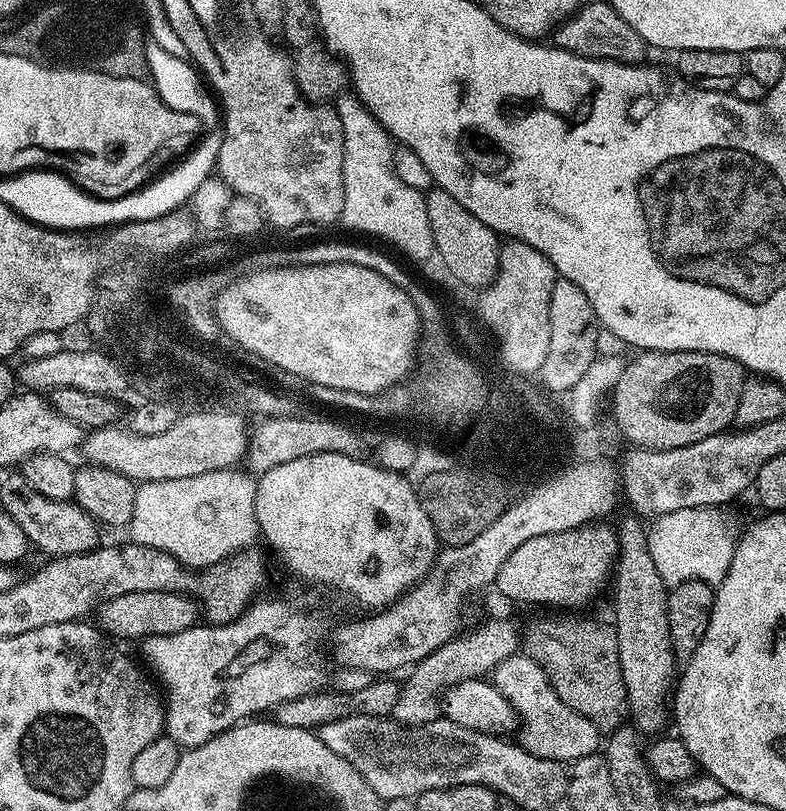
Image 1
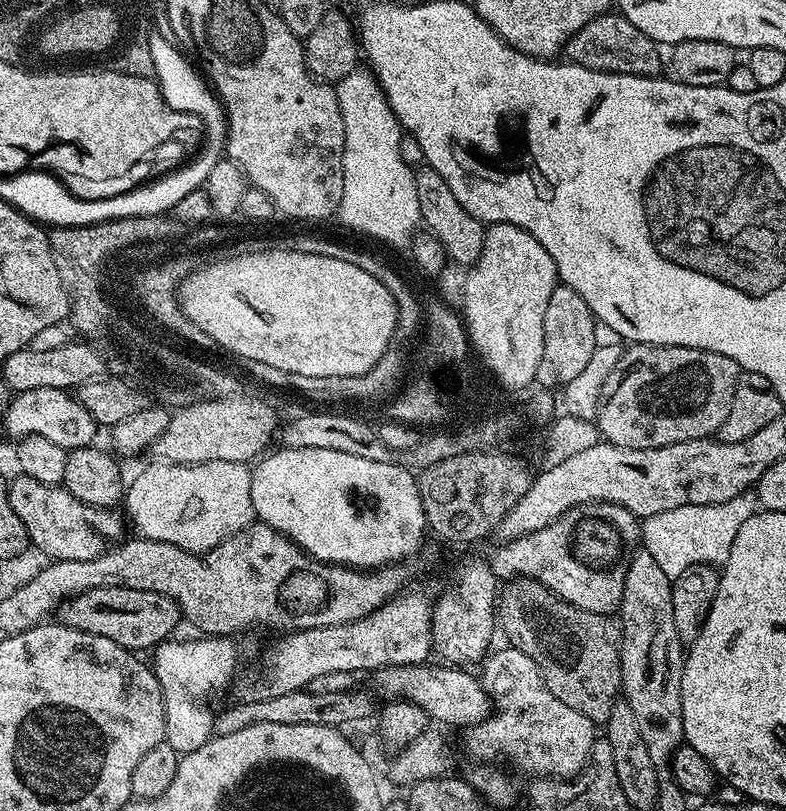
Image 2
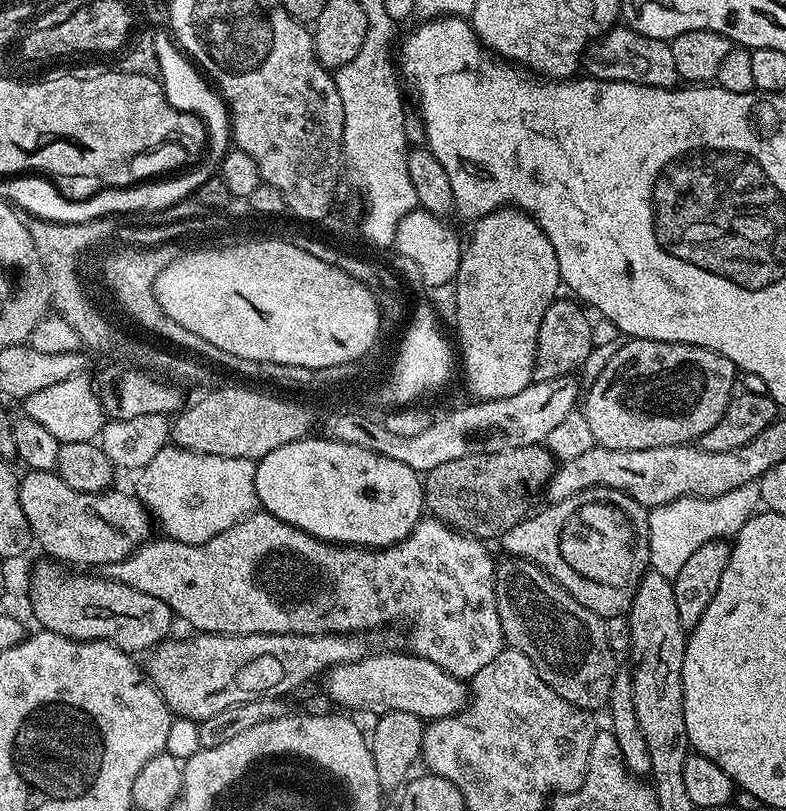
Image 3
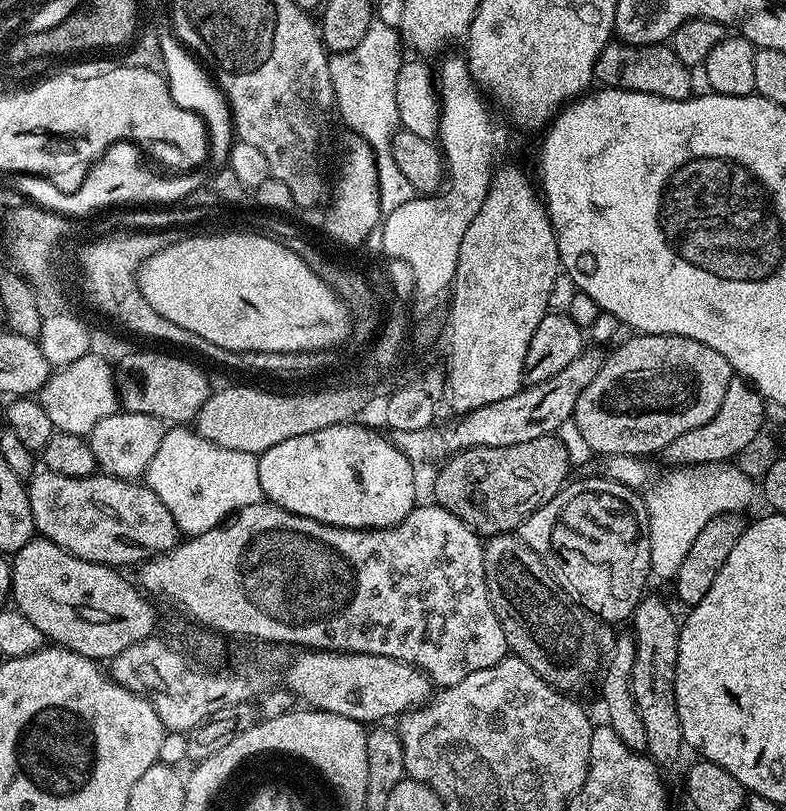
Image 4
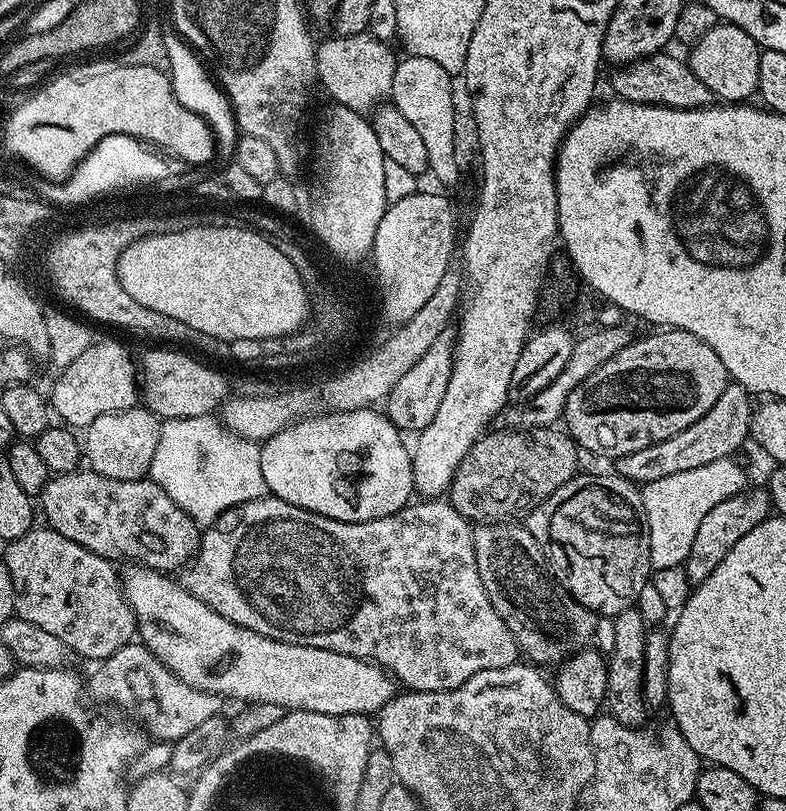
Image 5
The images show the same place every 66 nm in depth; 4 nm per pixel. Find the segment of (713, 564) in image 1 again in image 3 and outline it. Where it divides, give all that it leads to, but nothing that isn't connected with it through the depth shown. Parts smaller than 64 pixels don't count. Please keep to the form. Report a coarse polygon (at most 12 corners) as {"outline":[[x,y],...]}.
{"outline":[[751,480],[648,512],[651,571],[674,578],[698,546],[760,507]]}

